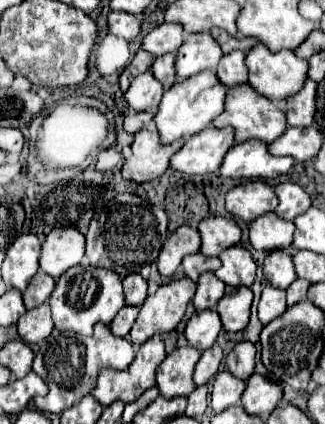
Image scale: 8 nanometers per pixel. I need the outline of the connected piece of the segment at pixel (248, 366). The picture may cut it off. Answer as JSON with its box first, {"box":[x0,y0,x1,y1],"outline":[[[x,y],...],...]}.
{"box":[226,341,256,381],"outline":[[[250,341],[238,343],[230,351],[230,355],[226,357],[226,365],[232,371],[232,375],[246,381],[254,373],[254,353],[256,353],[256,349],[254,349],[254,345]]]}

